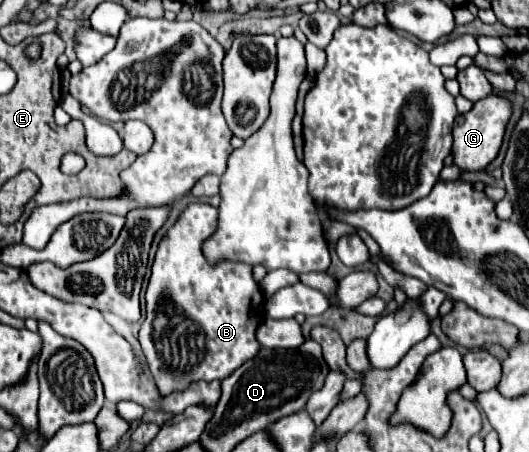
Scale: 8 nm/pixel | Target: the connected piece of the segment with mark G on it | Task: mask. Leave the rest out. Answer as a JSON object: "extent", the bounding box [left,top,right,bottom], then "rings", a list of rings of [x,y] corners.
{"extent":[453,95,513,171],"rings":[[[489,95],[473,105],[469,113],[457,115],[453,125],[453,157],[455,165],[459,165],[463,171],[483,171],[499,153],[505,127],[511,119],[513,105],[507,97],[501,95]]]}

